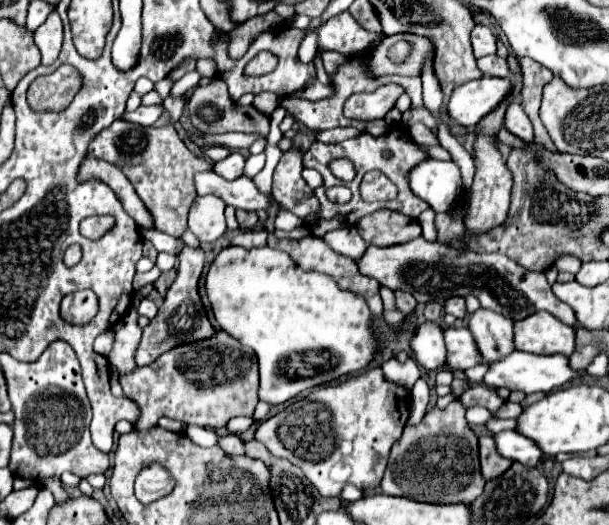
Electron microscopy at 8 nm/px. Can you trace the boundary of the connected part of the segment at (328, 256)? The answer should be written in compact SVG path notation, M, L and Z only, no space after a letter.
M269 234L267 244L269 244L271 248L279 248L279 250L289 252L291 258L293 258L303 270L325 272L325 274L333 276L333 278L339 282L341 288L347 288L347 290L353 290L353 292L365 296L365 300L369 302L369 308L371 308L371 312L375 314L375 318L381 316L381 312L383 312L383 302L381 302L381 296L379 296L379 282L373 280L373 278L369 278L369 276L363 276L353 260L349 260L349 258L345 258L345 256L333 252L323 240L319 240L319 238L315 238L315 236L305 236L305 238L301 238L301 240L291 240L291 238L281 238L281 240L279 240L275 234Z

